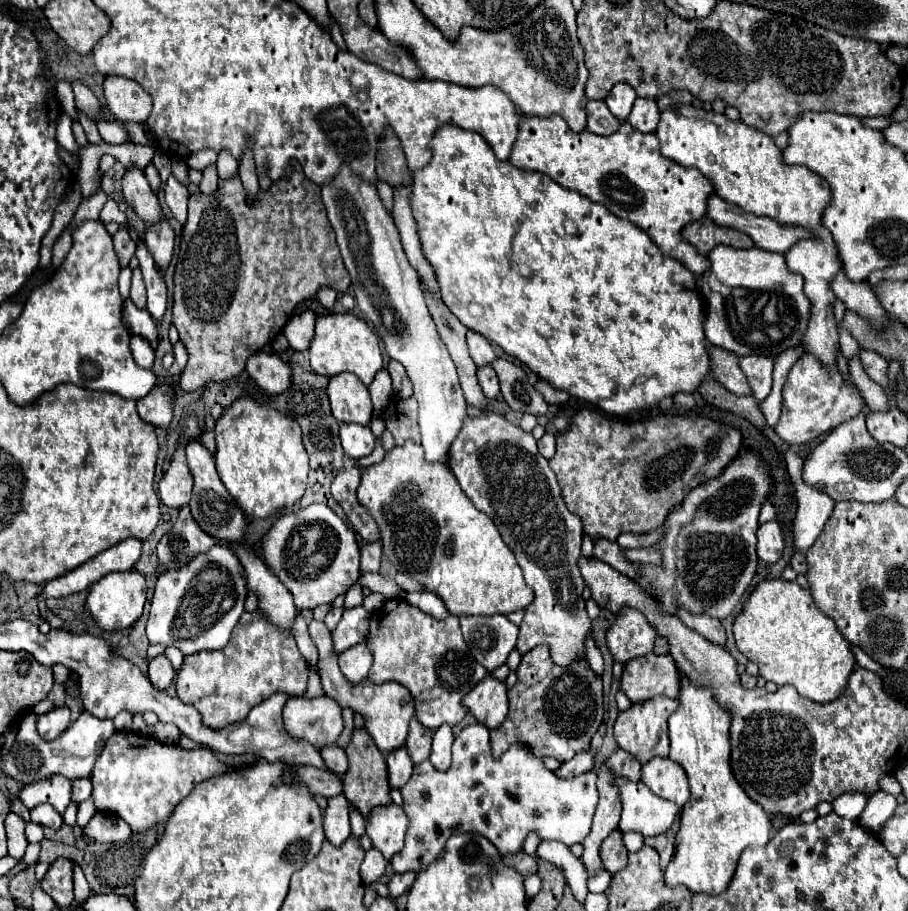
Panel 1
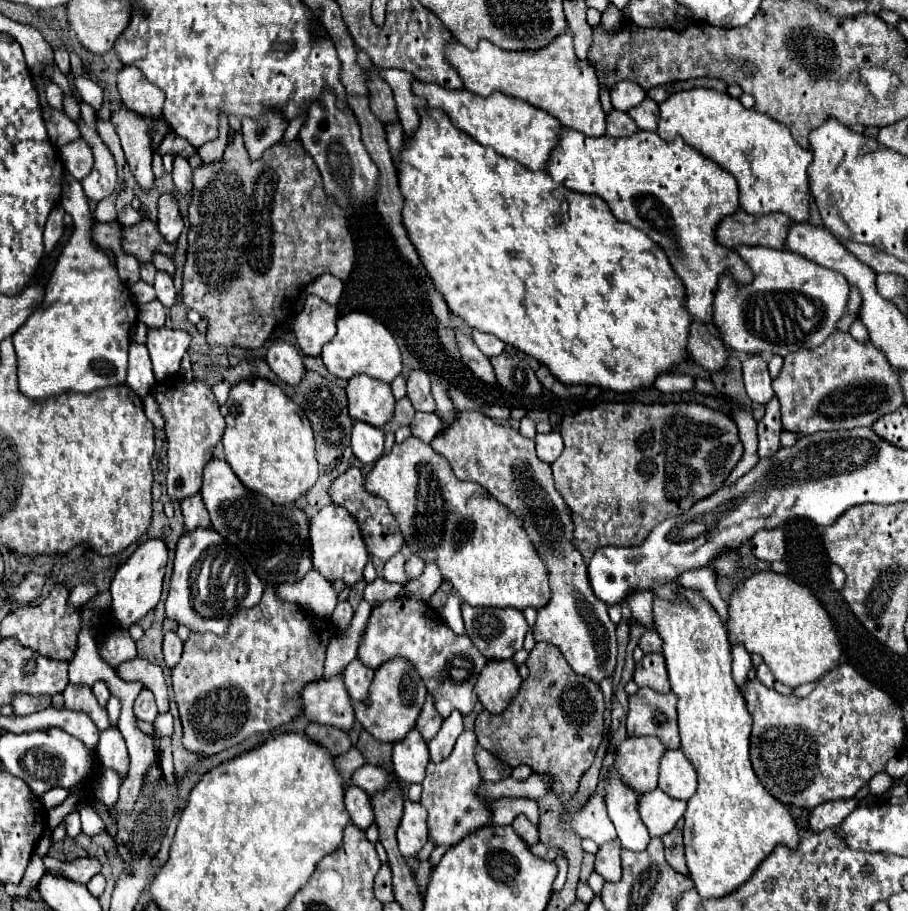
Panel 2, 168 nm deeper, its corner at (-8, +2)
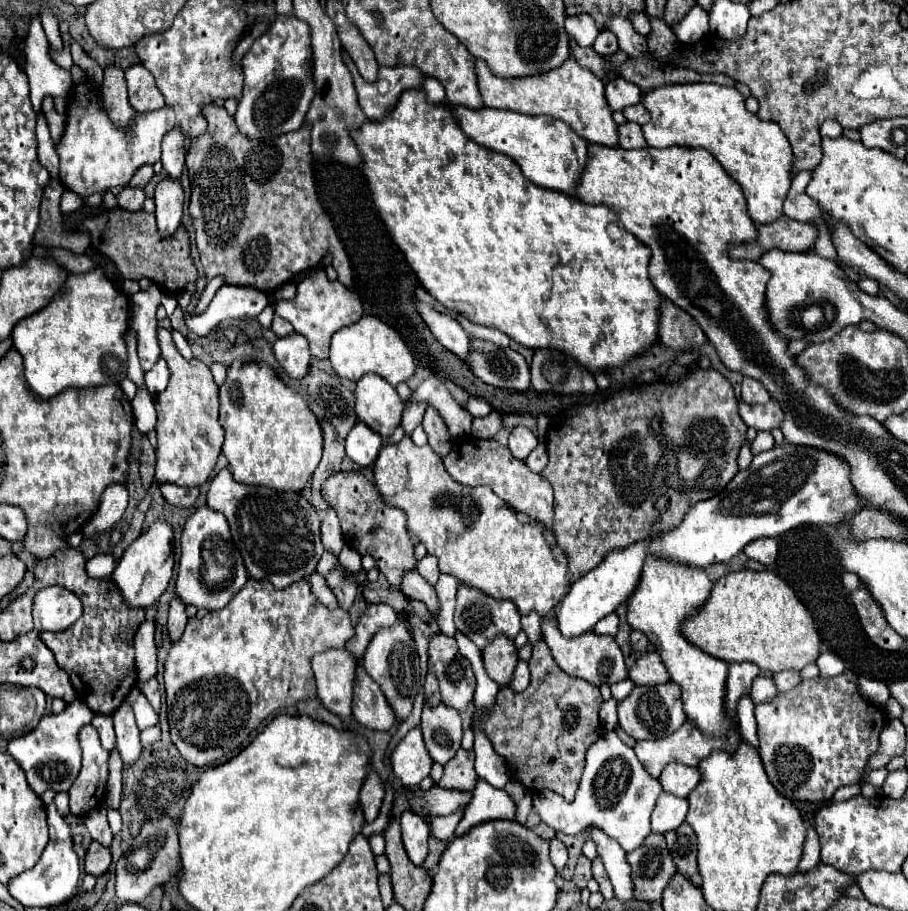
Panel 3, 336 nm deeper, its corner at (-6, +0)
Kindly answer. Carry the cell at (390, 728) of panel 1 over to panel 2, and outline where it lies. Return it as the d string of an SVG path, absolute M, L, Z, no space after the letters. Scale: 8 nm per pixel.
M390 660L388 664L382 664L380 670L376 670L374 682L370 686L368 702L354 702L356 720L380 742L398 742L402 740L416 724L416 718L422 710L426 698L424 682L420 680L420 674L406 662L406 660Z

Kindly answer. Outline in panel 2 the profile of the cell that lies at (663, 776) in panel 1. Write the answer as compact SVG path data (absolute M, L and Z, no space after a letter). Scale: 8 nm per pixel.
M666 750L660 760L658 788L678 800L688 800L696 792L696 770L680 750Z

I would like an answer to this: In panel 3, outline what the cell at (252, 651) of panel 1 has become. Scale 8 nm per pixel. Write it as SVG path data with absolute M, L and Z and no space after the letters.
M248 578L246 586L228 602L226 608L206 614L200 620L190 618L184 634L172 644L166 656L164 686L174 746L182 758L194 766L212 766L234 758L252 734L260 730L268 716L280 708L316 696L316 682L310 670L312 656L328 648L344 648L352 636L354 626L350 622L350 614L342 610L328 610L320 604L306 578L284 590L276 590L270 580Z

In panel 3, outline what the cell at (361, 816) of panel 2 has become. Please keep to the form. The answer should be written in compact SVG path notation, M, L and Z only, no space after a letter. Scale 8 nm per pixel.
M370 772L368 780L364 782L362 792L360 792L360 804L364 810L366 822L374 822L378 818L382 802L384 802L384 794L386 794L384 782L380 780L380 776L376 772Z

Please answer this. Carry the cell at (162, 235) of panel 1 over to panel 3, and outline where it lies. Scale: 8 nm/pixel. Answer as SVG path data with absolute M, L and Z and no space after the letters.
M162 178L156 186L156 220L158 232L162 238L168 238L176 232L182 222L182 208L184 208L184 188L176 178Z

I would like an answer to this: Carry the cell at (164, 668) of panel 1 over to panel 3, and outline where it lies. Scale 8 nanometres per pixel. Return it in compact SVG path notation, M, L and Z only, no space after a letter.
M174 596L174 600L170 602L170 616L168 616L168 634L170 634L170 640L176 642L184 630L188 622L188 616L186 616L186 604Z

